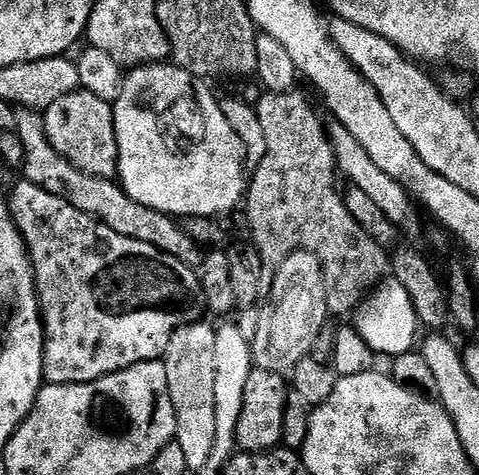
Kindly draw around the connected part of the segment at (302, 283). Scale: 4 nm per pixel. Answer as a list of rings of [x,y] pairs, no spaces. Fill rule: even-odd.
[[[310,251],[292,253],[280,267],[274,278],[268,301],[257,308],[258,324],[252,331],[250,352],[254,354],[254,366],[283,373],[293,372],[304,357],[310,355],[322,331],[327,330],[326,319],[331,318],[326,300],[326,282],[322,263]]]

